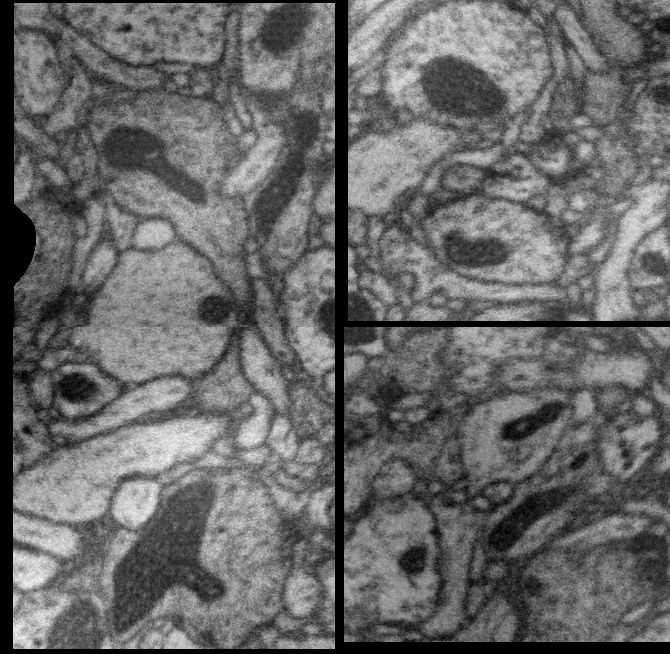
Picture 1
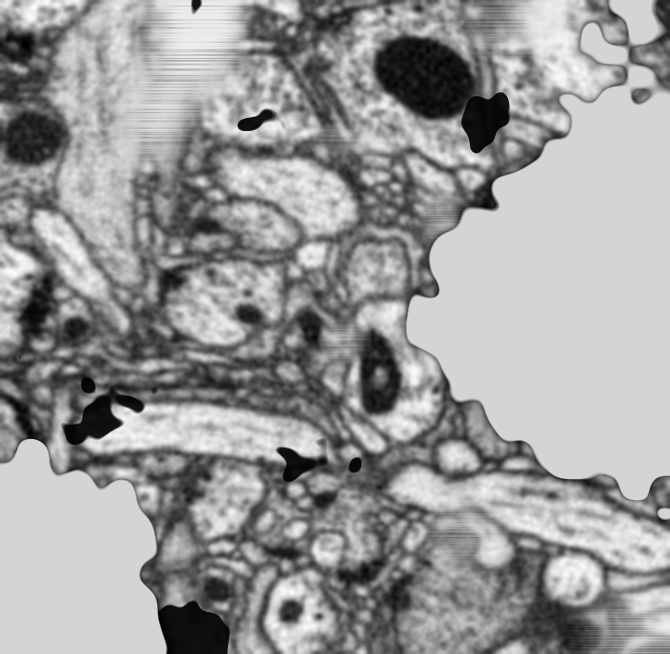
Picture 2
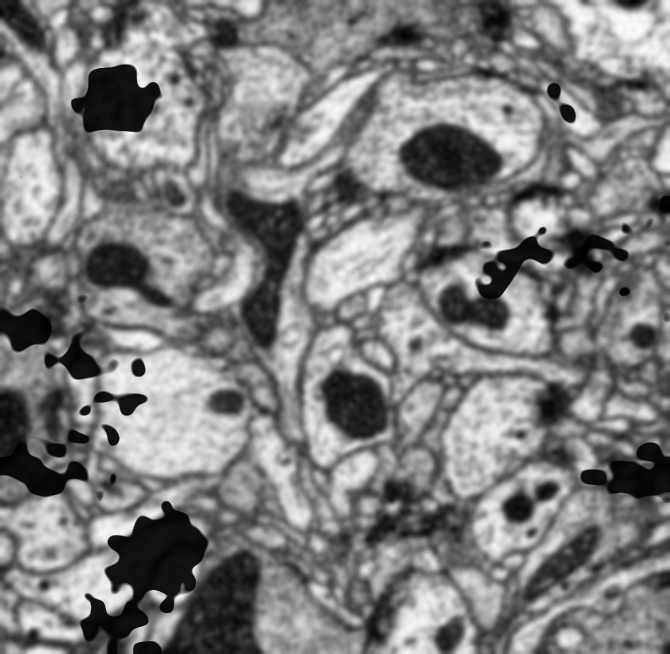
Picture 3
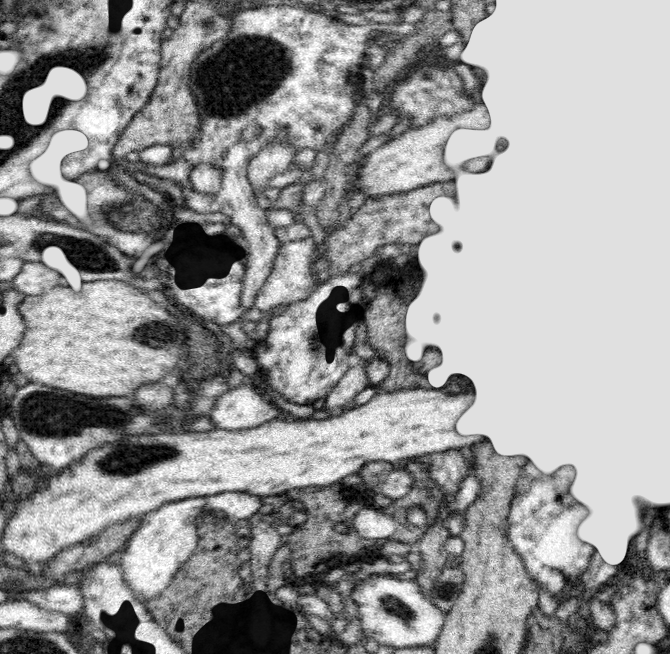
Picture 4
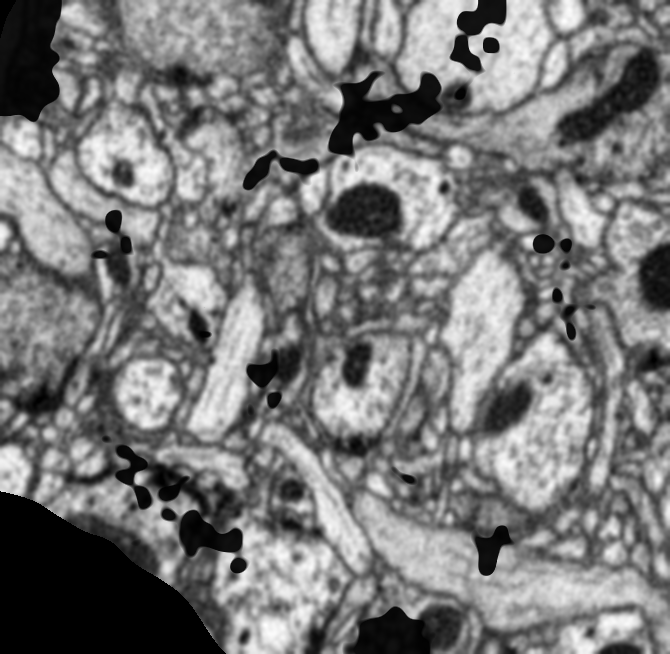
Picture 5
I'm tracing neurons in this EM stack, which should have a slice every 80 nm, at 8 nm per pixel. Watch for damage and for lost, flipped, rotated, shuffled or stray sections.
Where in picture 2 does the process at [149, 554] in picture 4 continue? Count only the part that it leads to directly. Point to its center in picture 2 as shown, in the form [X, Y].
[494, 551]

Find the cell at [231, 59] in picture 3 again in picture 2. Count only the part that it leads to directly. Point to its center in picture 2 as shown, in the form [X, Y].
[403, 75]

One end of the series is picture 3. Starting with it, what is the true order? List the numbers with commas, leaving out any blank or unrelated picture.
3, 1, 5, 2, 4

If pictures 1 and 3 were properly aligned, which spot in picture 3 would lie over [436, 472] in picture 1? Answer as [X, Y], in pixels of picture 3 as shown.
[458, 559]

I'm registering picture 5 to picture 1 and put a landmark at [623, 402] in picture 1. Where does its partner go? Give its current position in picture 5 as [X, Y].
[186, 397]

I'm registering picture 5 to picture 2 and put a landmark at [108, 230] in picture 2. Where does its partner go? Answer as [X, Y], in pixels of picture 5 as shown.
[378, 517]

